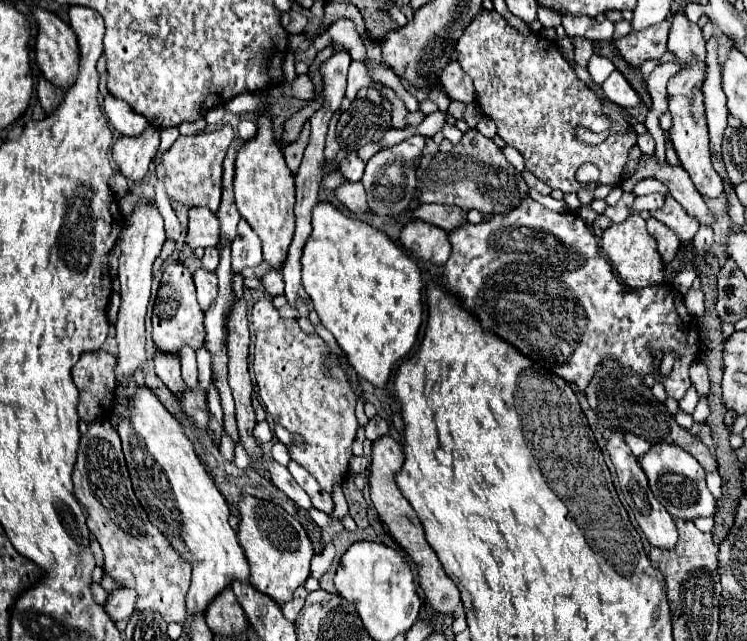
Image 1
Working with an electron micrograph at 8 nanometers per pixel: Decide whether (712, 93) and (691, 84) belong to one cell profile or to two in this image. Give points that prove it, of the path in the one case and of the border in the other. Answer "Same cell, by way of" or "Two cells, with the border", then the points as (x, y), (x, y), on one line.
Two cells, with the border (707, 51), (705, 80), (703, 81), (702, 92), (703, 103), (705, 106), (705, 115), (708, 125), (708, 132), (710, 137), (710, 150)

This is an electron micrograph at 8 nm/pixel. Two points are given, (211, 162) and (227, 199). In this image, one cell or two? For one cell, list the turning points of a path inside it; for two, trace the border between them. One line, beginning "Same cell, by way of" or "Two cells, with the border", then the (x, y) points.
Two cells, with the border (216, 213), (219, 210), (222, 197), (223, 163), (226, 159), (227, 151), (229, 150), (229, 147), (231, 146), (231, 143), (234, 140)

